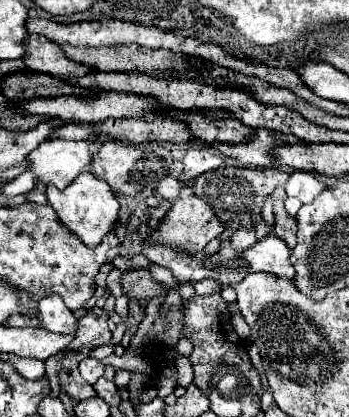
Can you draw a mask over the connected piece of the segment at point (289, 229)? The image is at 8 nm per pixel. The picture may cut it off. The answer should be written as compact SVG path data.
M273 201L275 213L275 235L283 239L290 249L297 244L297 222L283 207L283 201Z

